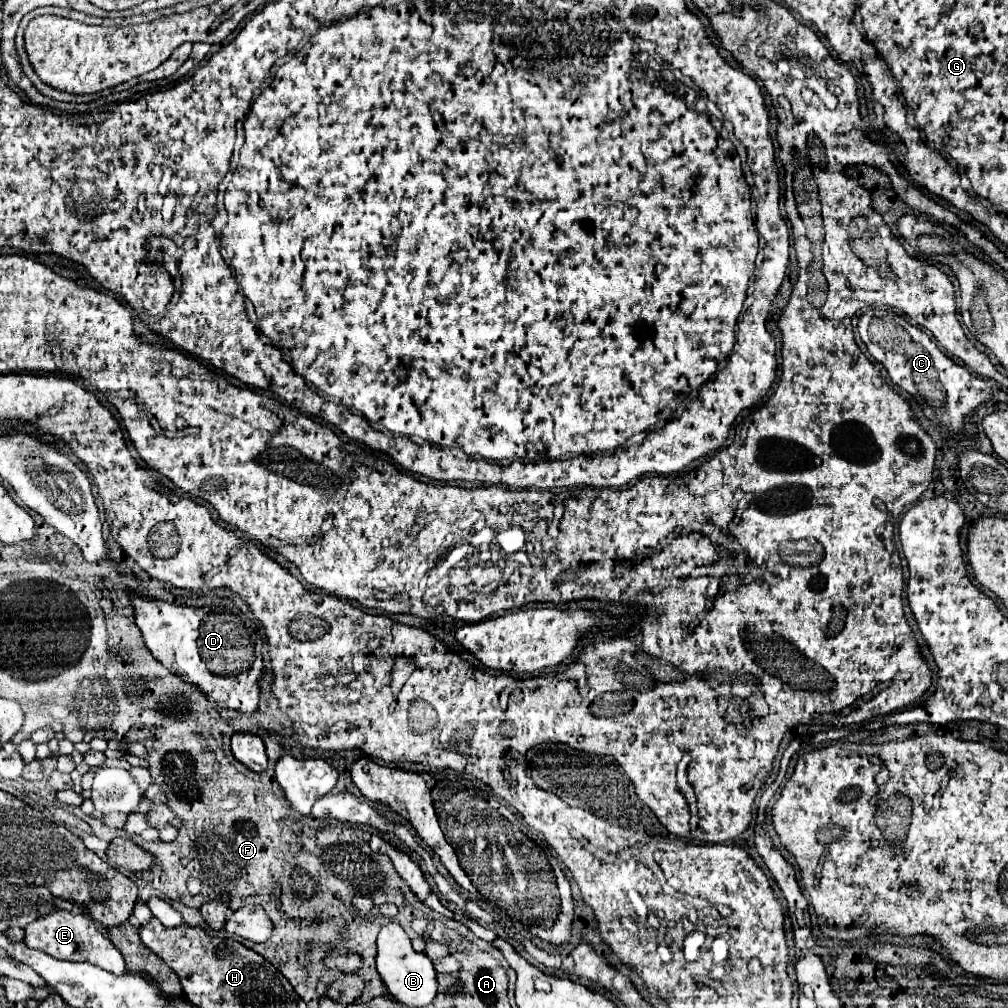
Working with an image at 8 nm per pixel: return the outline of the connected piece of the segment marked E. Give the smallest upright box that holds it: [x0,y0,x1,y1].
[24,910,126,974]

